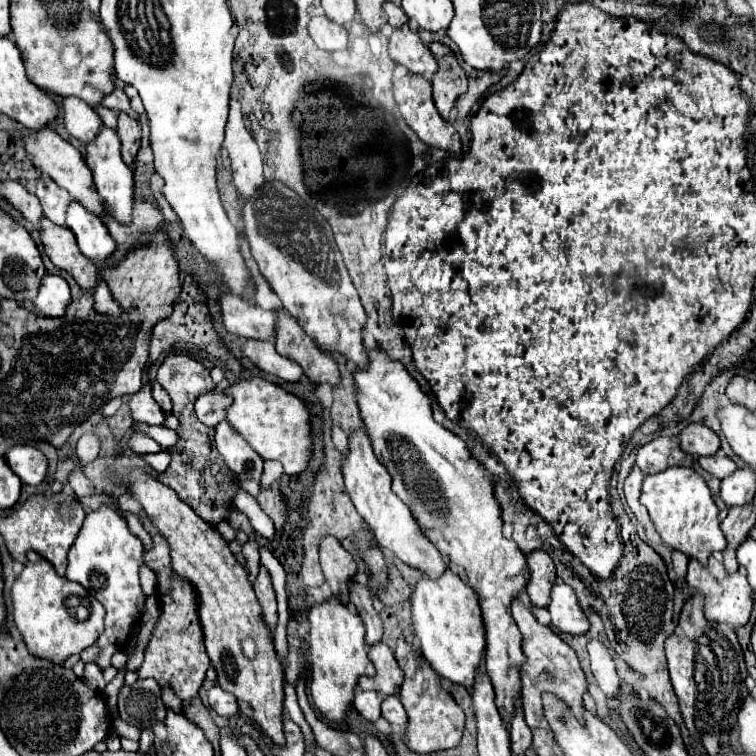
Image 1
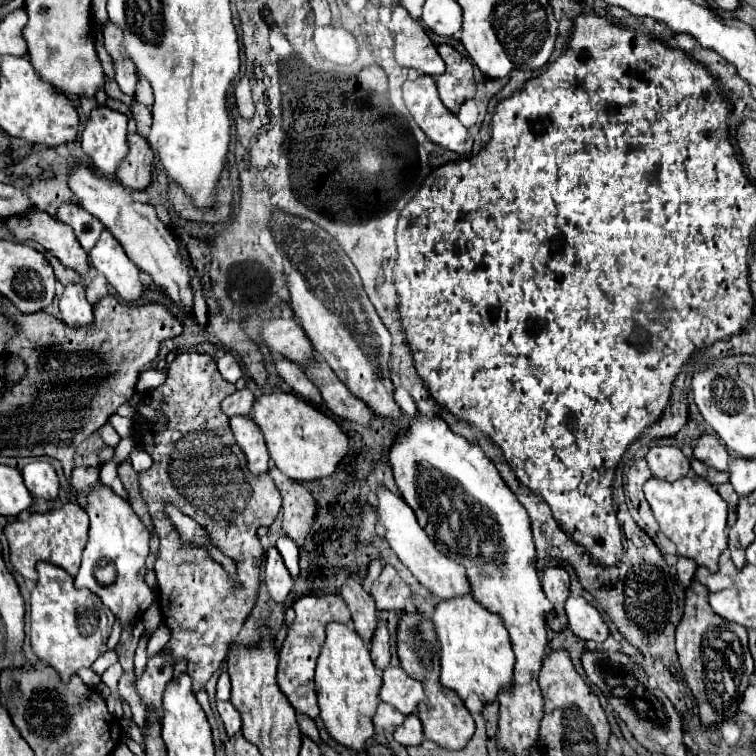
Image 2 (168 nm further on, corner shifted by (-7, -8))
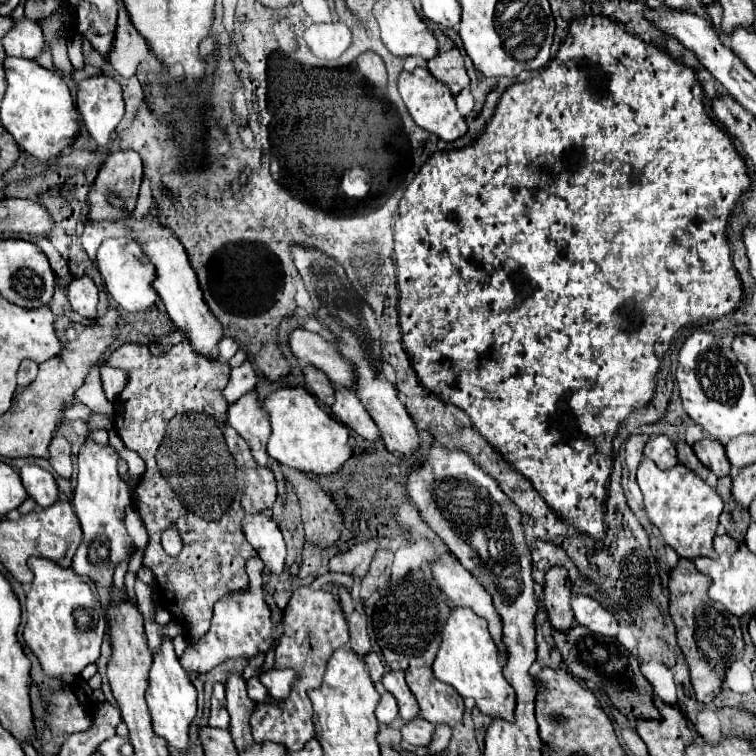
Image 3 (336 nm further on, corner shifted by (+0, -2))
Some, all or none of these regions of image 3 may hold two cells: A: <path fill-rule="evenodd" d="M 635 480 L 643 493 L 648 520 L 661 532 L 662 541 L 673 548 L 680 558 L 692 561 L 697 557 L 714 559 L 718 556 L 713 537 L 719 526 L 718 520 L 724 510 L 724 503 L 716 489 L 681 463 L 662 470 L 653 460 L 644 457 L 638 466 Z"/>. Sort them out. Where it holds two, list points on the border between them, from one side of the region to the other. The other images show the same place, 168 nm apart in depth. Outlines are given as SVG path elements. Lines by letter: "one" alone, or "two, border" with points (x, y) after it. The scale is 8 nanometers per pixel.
A: one

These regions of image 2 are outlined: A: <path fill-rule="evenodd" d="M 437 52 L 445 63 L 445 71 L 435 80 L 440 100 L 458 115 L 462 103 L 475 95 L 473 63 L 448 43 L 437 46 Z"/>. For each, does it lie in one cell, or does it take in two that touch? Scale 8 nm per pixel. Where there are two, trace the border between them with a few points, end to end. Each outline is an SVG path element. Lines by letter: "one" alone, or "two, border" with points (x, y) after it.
A: one

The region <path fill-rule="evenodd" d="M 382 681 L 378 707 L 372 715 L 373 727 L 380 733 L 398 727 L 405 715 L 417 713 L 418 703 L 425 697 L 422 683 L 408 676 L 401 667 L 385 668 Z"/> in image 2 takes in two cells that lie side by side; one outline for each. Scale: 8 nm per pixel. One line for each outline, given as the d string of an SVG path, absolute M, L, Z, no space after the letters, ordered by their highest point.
M389 666L382 672L379 701L387 702L404 715L417 713L417 706L424 700L422 683L408 676L401 667Z
M383 701L378 702L376 713L372 715L373 727L380 733L383 733L387 728L395 729L404 720L405 715L402 712Z

